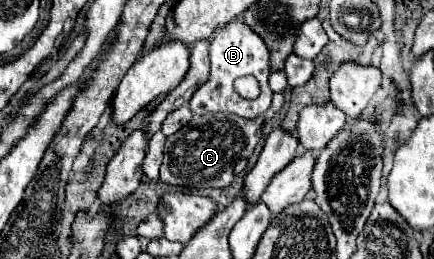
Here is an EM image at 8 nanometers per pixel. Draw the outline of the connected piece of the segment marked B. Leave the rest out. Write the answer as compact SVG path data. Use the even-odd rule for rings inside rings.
M243 16L229 22L229 26L221 26L221 30L217 30L217 34L213 34L209 58L211 58L209 80L197 88L197 92L193 94L193 98L189 102L189 108L193 114L203 116L209 112L229 112L229 114L237 114L241 118L253 120L269 110L271 98L273 98L273 92L267 84L267 78L271 74L269 50L267 50L265 42L261 38L257 38L257 34L253 34L253 30L249 30L249 26L245 26ZM239 76L255 76L259 80L261 94L255 100L245 100L237 94L237 90L233 88L233 82Z

